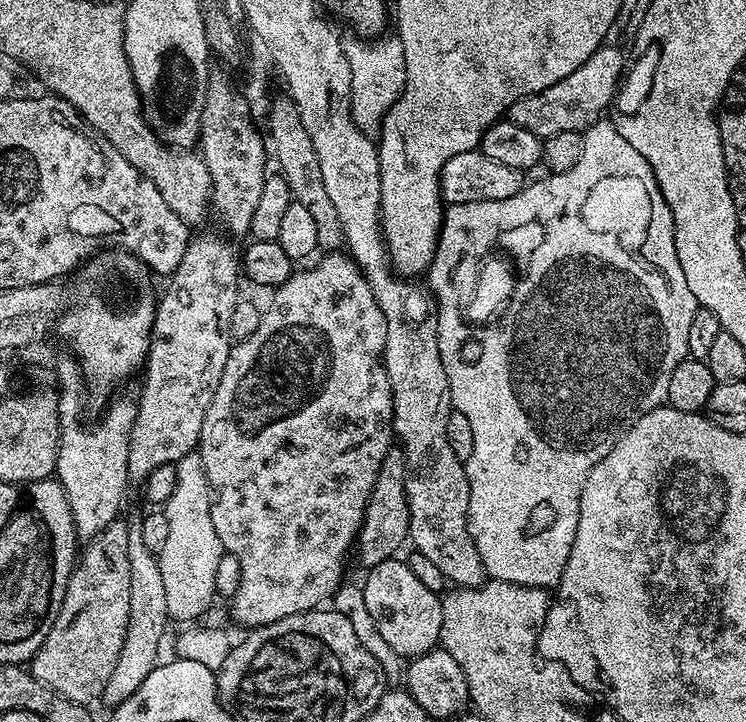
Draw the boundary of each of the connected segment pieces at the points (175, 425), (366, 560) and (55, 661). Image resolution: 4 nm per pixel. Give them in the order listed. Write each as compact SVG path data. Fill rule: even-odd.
M204 236L201 240L193 239L189 243L186 254L182 254L182 262L172 273L167 281L168 289L164 292L164 297L158 300L156 304L156 318L152 324L152 342L148 347L148 358L142 369L142 377L144 376L144 389L138 395L138 403L136 405L136 417L134 418L134 426L128 435L130 442L130 450L128 451L128 478L133 485L143 485L145 478L150 474L150 470L158 470L158 466L170 464L181 460L183 456L189 455L200 443L200 431L202 430L202 422L206 422L206 410L210 410L210 402L214 398L214 390L218 390L218 382L222 382L222 370L226 370L226 358L232 353L233 339L230 334L230 317L234 314L234 306L237 300L241 299L240 280L241 273L238 271L238 248L232 244L227 244L224 240L219 240L216 236Z
M393 446L388 449L386 458L378 470L378 478L372 487L368 505L364 511L364 521L360 533L356 535L355 555L360 555L365 569L378 566L378 562L386 562L397 555L396 552L409 539L410 510L406 498L406 462L403 451Z
M118 518L87 541L79 553L58 618L54 618L50 634L46 634L46 642L32 655L32 676L79 704L88 706L91 700L99 701L104 695L106 678L110 678L110 670L118 662L129 618L130 542L128 525Z

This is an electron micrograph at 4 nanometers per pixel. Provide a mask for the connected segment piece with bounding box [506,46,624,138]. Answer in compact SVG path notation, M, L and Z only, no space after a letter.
M602 46L574 74L566 74L562 82L546 86L538 94L526 94L514 102L506 113L507 119L518 126L526 126L530 134L546 137L550 134L562 134L565 130L583 132L595 120L601 119L616 96L616 87L620 84L620 75L624 72L624 56L616 48Z

